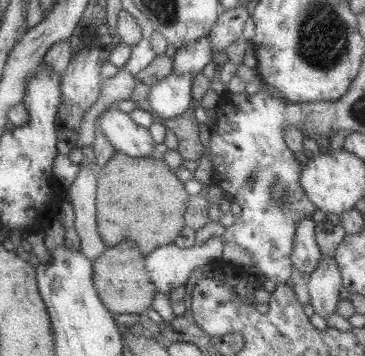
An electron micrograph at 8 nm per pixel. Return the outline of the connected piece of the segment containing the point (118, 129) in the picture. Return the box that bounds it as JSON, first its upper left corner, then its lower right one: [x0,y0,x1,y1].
[96,106,155,157]

